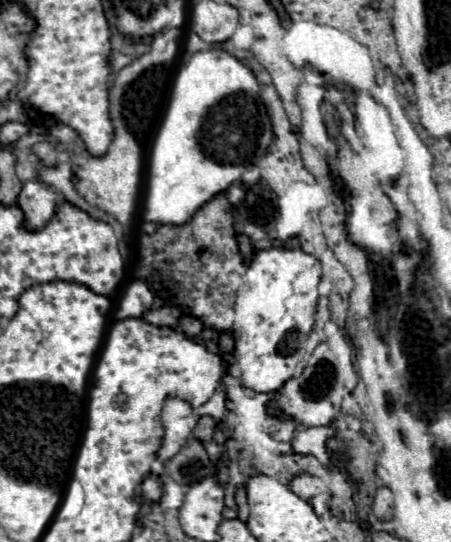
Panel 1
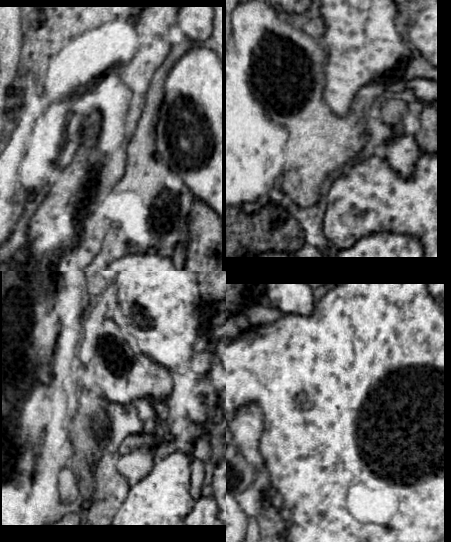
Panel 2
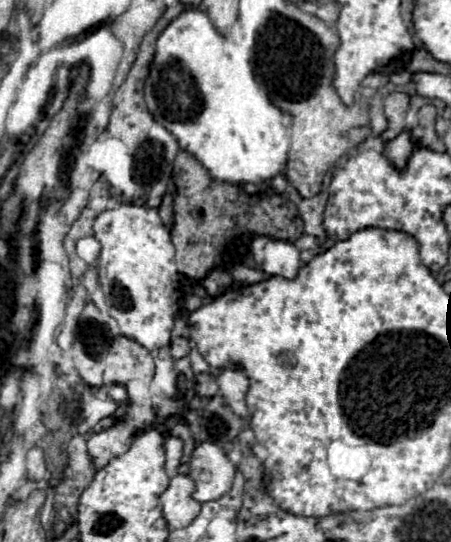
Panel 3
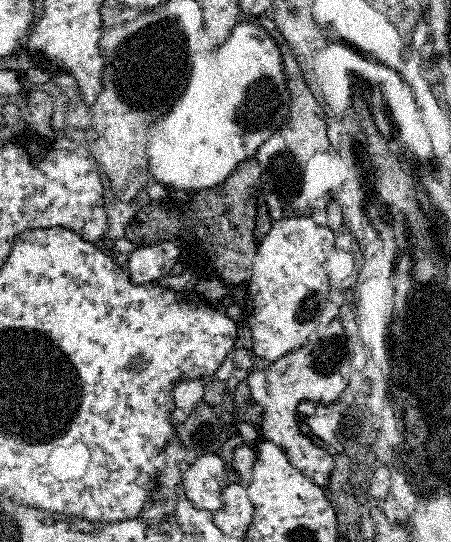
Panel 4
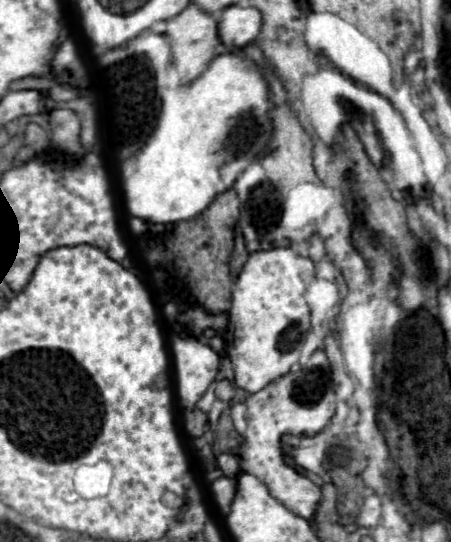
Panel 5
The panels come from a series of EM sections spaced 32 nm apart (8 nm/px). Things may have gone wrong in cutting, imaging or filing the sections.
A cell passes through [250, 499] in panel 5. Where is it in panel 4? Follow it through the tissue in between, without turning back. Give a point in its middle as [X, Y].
[293, 535]

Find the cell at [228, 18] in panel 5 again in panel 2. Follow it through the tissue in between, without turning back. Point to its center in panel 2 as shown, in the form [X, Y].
[195, 20]

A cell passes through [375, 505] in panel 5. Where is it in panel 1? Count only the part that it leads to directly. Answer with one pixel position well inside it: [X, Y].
[385, 502]

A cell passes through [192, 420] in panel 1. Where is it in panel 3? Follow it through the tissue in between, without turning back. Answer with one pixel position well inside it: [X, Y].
[233, 385]

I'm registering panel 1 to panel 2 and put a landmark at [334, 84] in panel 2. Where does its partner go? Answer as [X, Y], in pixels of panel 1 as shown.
[99, 122]

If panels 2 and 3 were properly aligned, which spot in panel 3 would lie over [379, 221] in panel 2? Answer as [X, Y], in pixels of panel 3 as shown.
[374, 217]

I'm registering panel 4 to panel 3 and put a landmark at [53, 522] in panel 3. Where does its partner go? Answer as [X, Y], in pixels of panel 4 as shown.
[361, 539]

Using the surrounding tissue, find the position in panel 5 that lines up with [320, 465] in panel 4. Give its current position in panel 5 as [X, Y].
[305, 495]

